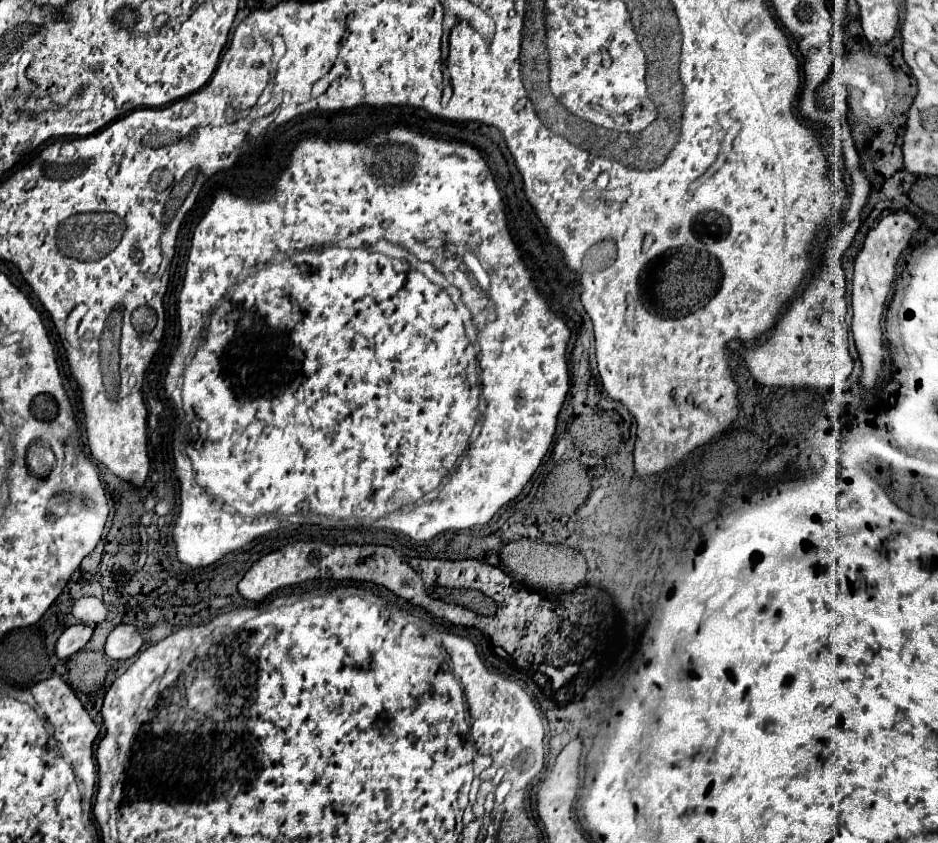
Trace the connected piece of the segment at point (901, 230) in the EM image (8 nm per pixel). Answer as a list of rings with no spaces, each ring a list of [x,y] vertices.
[[[906,211],[892,213],[884,217],[874,229],[868,231],[862,249],[854,259],[852,277],[852,335],[856,349],[862,359],[862,389],[874,389],[878,383],[878,371],[882,369],[884,349],[882,349],[882,321],[888,295],[892,295],[892,283],[896,273],[896,259],[908,247],[912,233],[918,231],[918,221]]]

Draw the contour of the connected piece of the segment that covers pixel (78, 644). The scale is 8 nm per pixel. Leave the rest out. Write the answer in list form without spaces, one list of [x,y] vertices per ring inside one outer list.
[[[76,623],[76,625],[68,627],[68,629],[60,635],[60,639],[58,639],[58,643],[56,643],[56,655],[58,655],[60,659],[66,659],[66,657],[74,655],[76,651],[80,651],[80,649],[90,641],[92,633],[94,633],[94,627],[92,627],[92,625]]]

